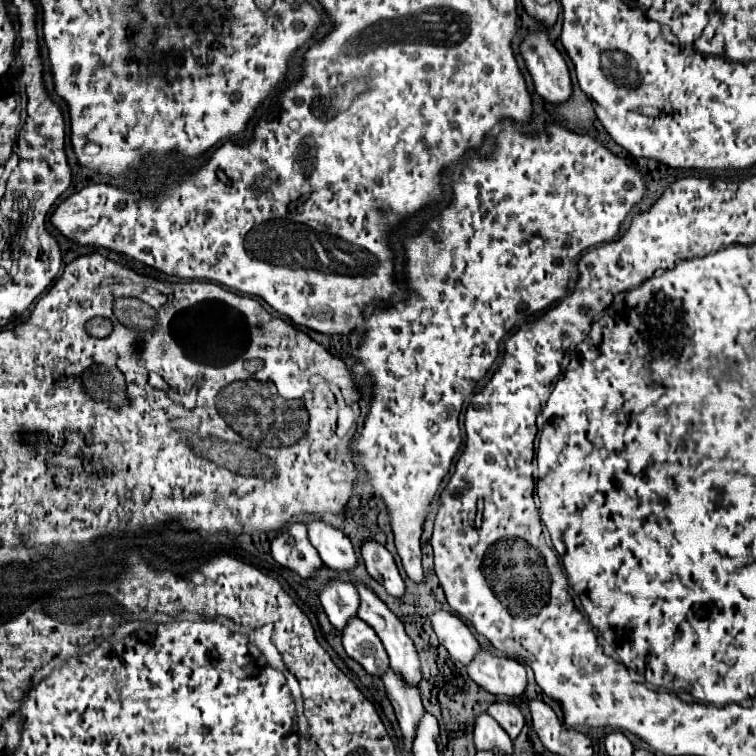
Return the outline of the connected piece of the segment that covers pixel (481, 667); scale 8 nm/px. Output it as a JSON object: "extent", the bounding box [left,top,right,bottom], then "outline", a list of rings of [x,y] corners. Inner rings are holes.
{"extent":[467,650,527,698],"outline":[[[487,650],[467,666],[467,672],[475,684],[491,692],[493,696],[521,698],[527,688],[525,666],[513,658],[495,656]]]}

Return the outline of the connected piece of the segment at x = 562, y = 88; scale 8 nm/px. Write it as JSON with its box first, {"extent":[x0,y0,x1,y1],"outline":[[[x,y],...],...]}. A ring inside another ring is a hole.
{"extent":[521,30,573,104],"outline":[[[547,30],[525,36],[521,44],[521,54],[533,76],[537,94],[551,104],[567,102],[573,92],[569,68],[559,50],[551,44]]]}

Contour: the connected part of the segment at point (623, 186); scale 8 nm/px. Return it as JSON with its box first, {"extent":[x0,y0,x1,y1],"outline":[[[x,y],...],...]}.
{"extent":[353,124,645,582],"outline":[[[553,124],[553,126],[545,128],[541,134],[535,134],[535,136],[513,132],[511,128],[503,128],[495,142],[497,142],[495,150],[493,150],[493,154],[489,158],[481,158],[481,160],[473,158],[465,166],[461,166],[461,170],[457,172],[457,180],[453,184],[453,194],[455,196],[453,196],[451,206],[443,208],[437,216],[433,216],[419,236],[413,236],[413,238],[405,240],[405,252],[407,252],[405,272],[407,272],[407,278],[409,278],[411,296],[405,302],[395,304],[391,308],[375,310],[373,316],[369,318],[369,326],[367,326],[367,332],[365,332],[365,336],[361,340],[361,346],[355,352],[357,360],[365,366],[365,370],[369,372],[369,376],[371,376],[371,380],[375,384],[373,386],[375,398],[371,400],[369,414],[367,414],[367,420],[365,420],[363,428],[359,428],[355,438],[353,438],[353,452],[359,458],[359,462],[365,466],[367,478],[369,478],[371,486],[375,488],[375,496],[379,496],[389,508],[397,552],[401,556],[401,562],[403,562],[403,568],[405,568],[407,576],[411,580],[415,580],[415,582],[423,582],[423,578],[425,578],[425,572],[423,572],[423,566],[421,566],[421,544],[419,544],[419,538],[421,538],[421,532],[423,532],[423,520],[429,514],[431,500],[435,498],[441,480],[449,472],[459,446],[463,445],[461,428],[459,428],[459,414],[461,414],[463,402],[467,400],[469,394],[475,394],[479,382],[485,378],[487,370],[495,362],[495,358],[499,354],[499,342],[503,340],[503,336],[515,324],[525,322],[529,316],[533,316],[537,312],[543,312],[553,302],[561,300],[567,294],[565,292],[567,282],[569,282],[569,276],[571,276],[581,252],[585,248],[615,240],[625,216],[631,212],[631,208],[645,194],[645,180],[631,164],[627,164],[623,158],[611,154],[601,142],[597,142],[597,140],[593,140],[589,136],[569,132],[569,130],[561,128],[561,126]]]}

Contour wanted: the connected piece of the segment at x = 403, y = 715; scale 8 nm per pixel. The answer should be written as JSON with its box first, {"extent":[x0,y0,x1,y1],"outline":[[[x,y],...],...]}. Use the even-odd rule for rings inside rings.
{"extent":[383,670,425,752],"outline":[[[393,670],[385,672],[383,684],[395,708],[395,716],[403,734],[403,746],[407,752],[411,752],[419,720],[423,718],[423,712],[425,712],[419,692],[415,688],[407,688],[407,684],[403,684],[403,680],[399,680],[399,676]]]}

